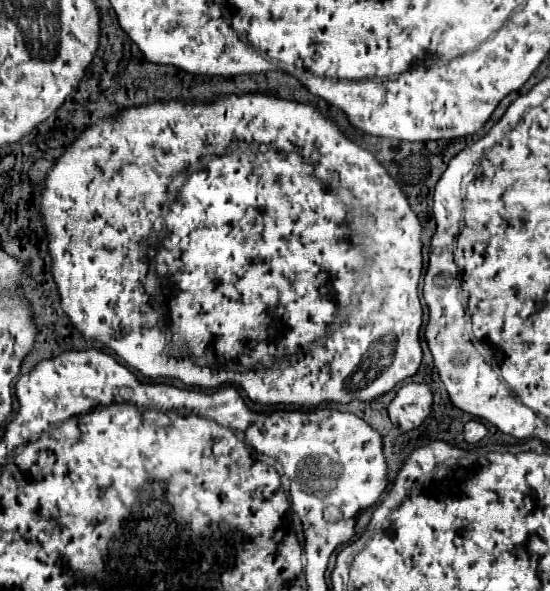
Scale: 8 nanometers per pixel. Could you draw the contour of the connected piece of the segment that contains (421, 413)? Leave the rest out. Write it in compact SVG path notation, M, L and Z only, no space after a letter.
M410 382L398 390L396 398L388 406L388 414L396 428L400 428L402 432L410 432L426 420L426 416L430 414L430 406L432 394L428 386Z

